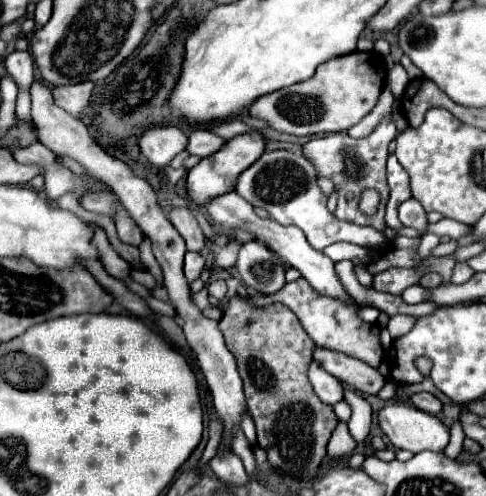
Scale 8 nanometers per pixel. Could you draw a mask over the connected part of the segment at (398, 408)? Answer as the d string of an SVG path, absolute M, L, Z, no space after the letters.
M391 403L379 411L379 425L383 433L389 437L393 447L407 449L411 453L421 453L425 449L429 451L443 451L449 443L449 427L443 425L435 415L425 413L421 409L415 409L407 403Z

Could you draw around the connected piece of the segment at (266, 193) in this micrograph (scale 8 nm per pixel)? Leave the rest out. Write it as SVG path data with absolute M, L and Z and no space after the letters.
M265 151L249 169L245 169L237 181L235 191L249 201L253 207L263 207L277 223L281 225L297 225L313 249L323 251L327 245L347 241L367 249L375 249L377 253L387 253L391 241L371 227L351 225L347 221L335 219L335 215L327 209L327 197L317 185L317 173L311 161L307 161L301 153L293 151Z

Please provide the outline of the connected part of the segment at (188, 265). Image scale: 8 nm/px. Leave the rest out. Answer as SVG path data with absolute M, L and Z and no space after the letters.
M187 251L187 253L185 253L185 267L183 267L187 281L197 279L197 277L199 277L199 273L203 271L203 265L205 265L205 261L203 261L203 257L201 257L199 253Z

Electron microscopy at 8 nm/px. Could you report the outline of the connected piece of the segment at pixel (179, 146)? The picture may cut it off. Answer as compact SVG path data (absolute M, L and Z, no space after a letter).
M173 125L149 129L139 139L139 147L155 167L167 167L175 155L187 149L187 135Z

